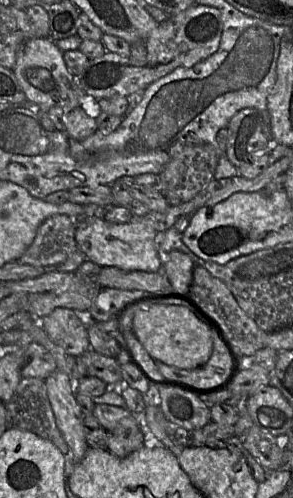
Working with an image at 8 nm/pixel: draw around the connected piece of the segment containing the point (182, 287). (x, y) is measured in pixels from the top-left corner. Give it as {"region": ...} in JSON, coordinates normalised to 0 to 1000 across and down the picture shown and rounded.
{"region":[[[546,502],[539,514],[590,580],[614,594],[648,594],[645,580],[666,528],[611,502]]]}

